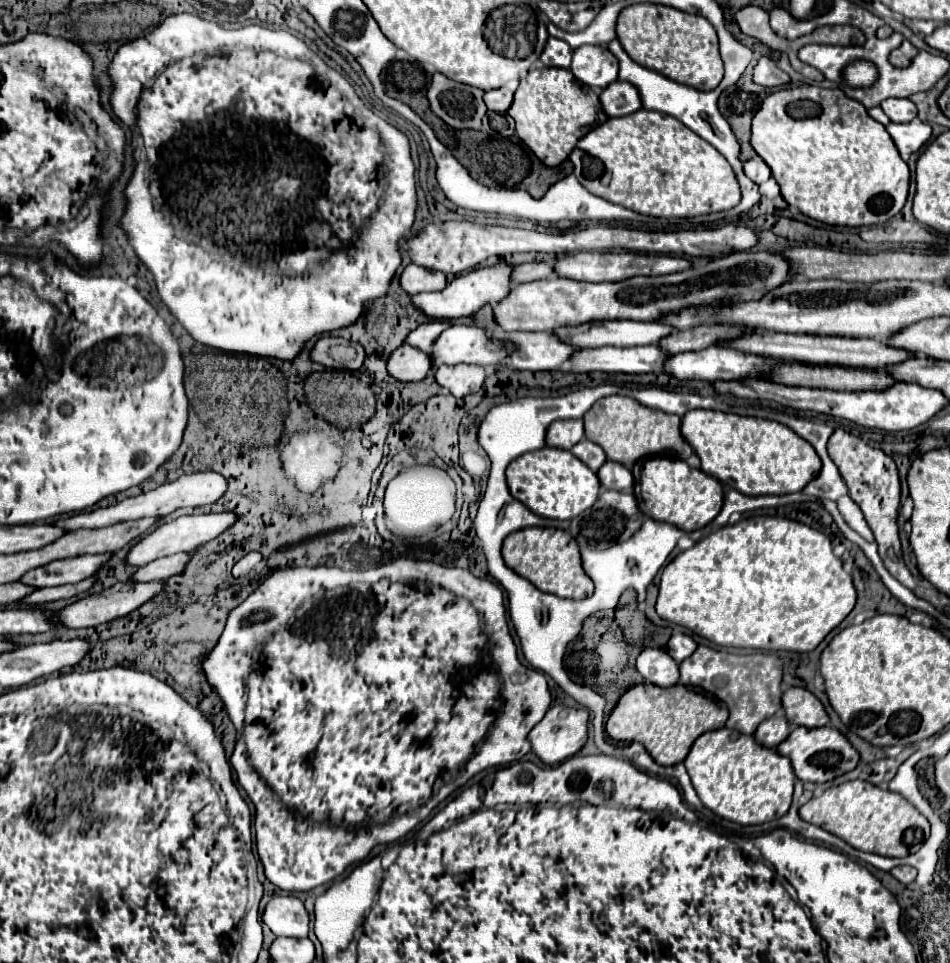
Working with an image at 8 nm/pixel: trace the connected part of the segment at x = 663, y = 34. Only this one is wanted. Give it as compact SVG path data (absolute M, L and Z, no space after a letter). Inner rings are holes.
M634 4L624 8L618 18L618 40L634 62L646 64L646 68L652 68L674 82L694 86L696 90L714 90L724 76L718 36L704 16L684 14L682 10L660 4Z

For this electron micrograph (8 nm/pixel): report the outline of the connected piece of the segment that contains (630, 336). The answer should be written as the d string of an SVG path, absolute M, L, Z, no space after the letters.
M610 320L602 324L582 324L574 328L558 328L554 334L578 348L600 348L600 346L646 346L658 344L662 338L670 336L674 328L662 322L634 324L630 320Z

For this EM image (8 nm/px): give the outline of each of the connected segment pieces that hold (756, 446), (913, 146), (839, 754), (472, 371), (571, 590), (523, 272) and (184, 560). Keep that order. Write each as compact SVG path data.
M690 410L682 418L682 436L698 454L706 474L748 496L802 492L822 470L816 450L794 430L774 420Z
M917 116L914 119L917 119L918 122L891 122L886 126L886 130L890 132L890 136L892 136L892 140L902 156L910 156L912 152L918 152L932 136L930 124L924 124L924 121Z
M822 726L822 728L796 728L788 740L784 740L778 746L778 754L788 756L792 760L792 768L794 774L804 780L804 782L828 782L834 780L836 776L842 776L850 770L856 768L856 764L860 762L860 754L852 748L852 744L848 742L848 738L838 732L832 726Z
M440 364L434 374L436 382L448 388L456 398L464 398L472 392L478 392L486 380L486 370L482 366L470 364Z
M558 528L518 530L504 540L502 556L508 568L512 568L518 576L530 580L542 592L560 598L586 598L592 596L594 592L594 584L582 568L578 542L566 530L558 530Z
M532 262L532 264L514 266L514 282L518 282L518 284L544 280L550 274L554 274L554 266L548 262Z
M180 552L180 554L174 554L174 556L164 556L164 558L158 558L142 568L138 568L138 572L132 576L132 580L140 580L140 582L148 582L148 580L154 580L154 578L160 578L160 580L166 580L170 576L176 576L176 574L182 574L186 564L192 560L194 552Z

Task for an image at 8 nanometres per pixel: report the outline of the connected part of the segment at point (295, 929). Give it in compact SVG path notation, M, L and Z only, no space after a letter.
M276 896L262 914L264 924L276 936L306 938L310 930L310 914L296 896Z

